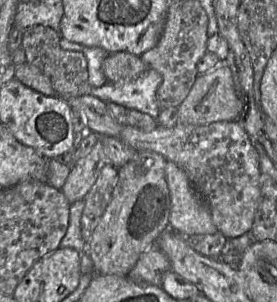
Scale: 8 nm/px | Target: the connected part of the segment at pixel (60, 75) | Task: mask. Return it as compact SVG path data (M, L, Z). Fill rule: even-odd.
M33 25L24 29L20 47L24 50L26 62L37 67L51 82L56 96L64 99L89 94L87 61L82 52L62 49L58 31L43 25Z

